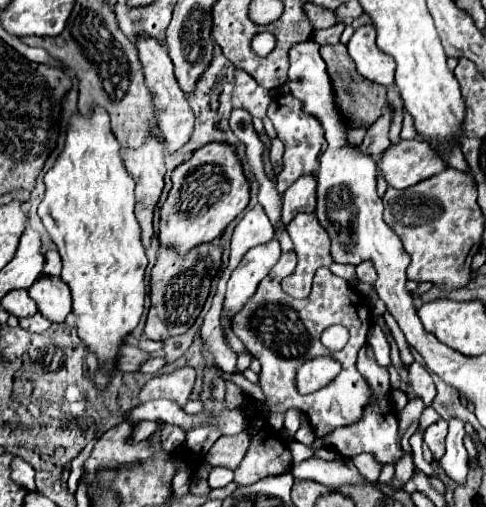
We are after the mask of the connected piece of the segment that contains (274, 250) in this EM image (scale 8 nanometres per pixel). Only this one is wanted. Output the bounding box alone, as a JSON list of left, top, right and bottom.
[222,239,282,319]

